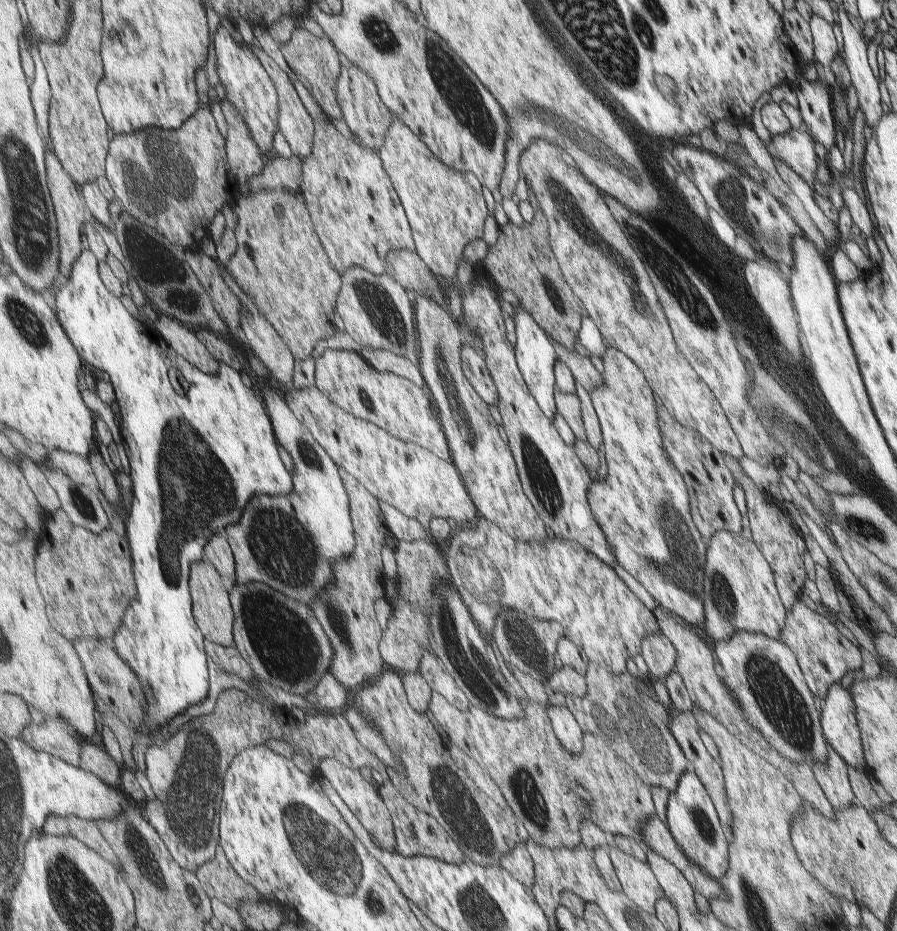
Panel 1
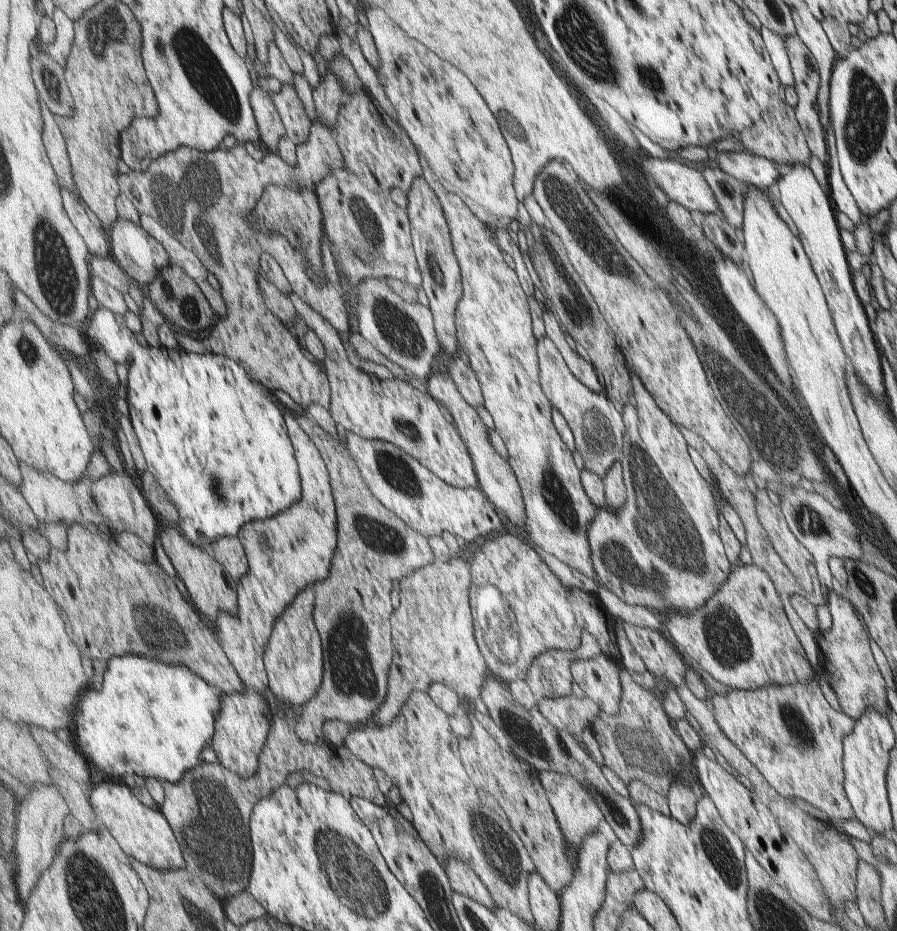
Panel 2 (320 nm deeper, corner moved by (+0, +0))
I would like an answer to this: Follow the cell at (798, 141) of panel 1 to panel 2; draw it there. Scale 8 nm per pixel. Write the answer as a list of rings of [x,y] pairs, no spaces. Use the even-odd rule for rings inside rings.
[[[723,151],[714,163],[729,176],[759,191],[766,191],[780,173],[775,162],[746,151]]]

